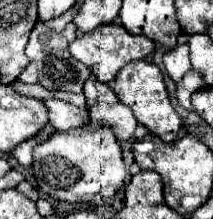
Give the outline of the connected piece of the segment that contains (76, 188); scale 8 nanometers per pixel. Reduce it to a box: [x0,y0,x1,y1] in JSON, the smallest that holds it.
[33,127,125,203]

